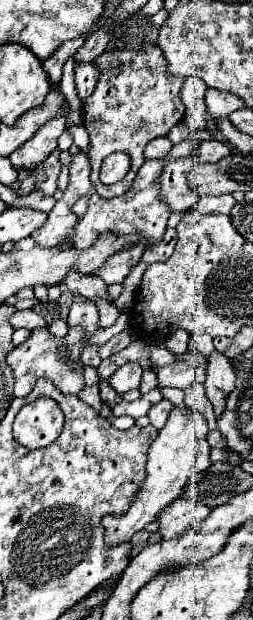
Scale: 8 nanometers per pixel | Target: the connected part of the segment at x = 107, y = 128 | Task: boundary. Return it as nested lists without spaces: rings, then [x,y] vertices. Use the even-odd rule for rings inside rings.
[[[145,45],[141,51],[113,49],[93,59],[93,65],[99,69],[99,81],[95,91],[83,99],[83,125],[89,133],[87,157],[91,161],[91,183],[101,197],[111,199],[123,195],[145,161],[145,145],[155,137],[167,135],[185,115],[185,105],[179,101],[183,79],[169,75],[163,61],[165,57],[157,45]],[[115,151],[123,151],[131,157],[131,169],[119,183],[103,185],[97,177],[101,161]]]

